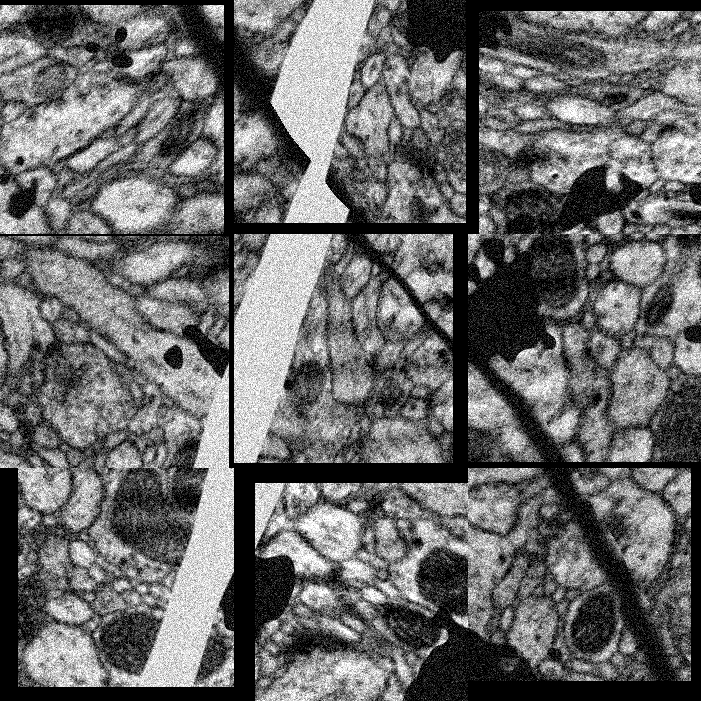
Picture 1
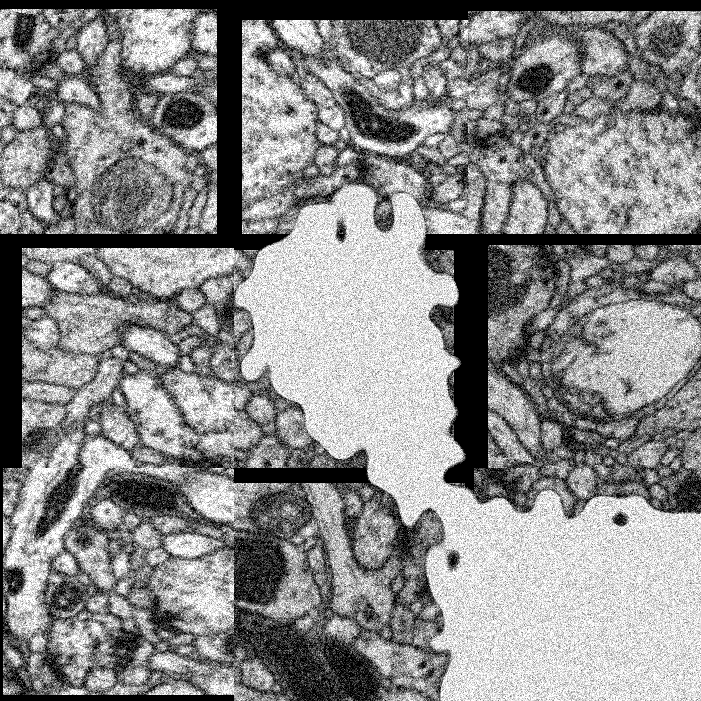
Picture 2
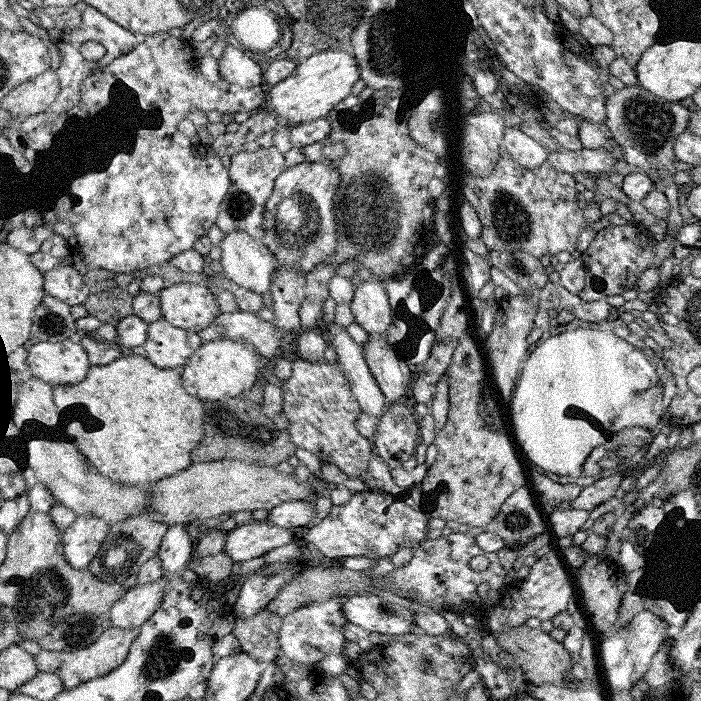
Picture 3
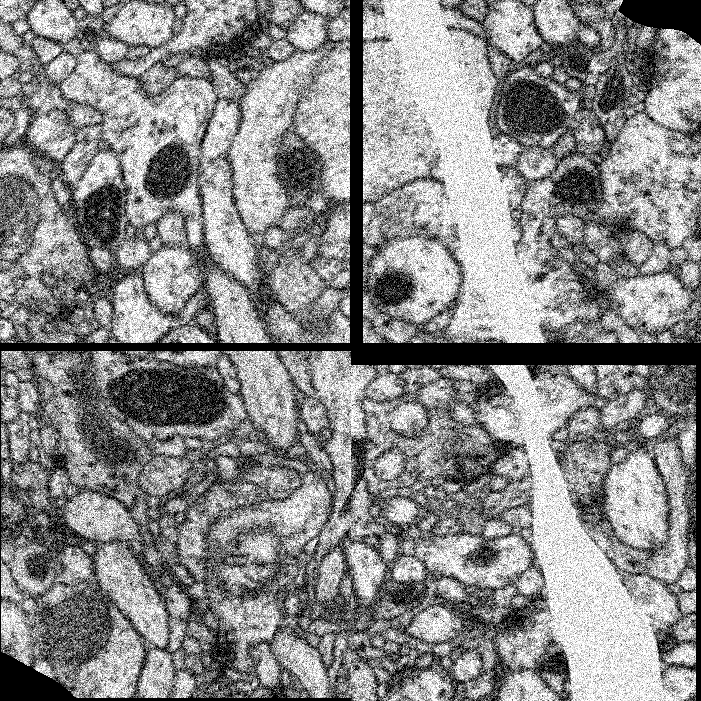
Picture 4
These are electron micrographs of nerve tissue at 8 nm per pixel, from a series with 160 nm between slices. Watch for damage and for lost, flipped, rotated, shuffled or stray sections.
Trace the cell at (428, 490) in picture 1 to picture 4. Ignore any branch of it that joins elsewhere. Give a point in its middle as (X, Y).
(268, 105)

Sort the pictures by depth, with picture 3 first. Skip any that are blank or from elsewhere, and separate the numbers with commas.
3, 2, 4, 1

